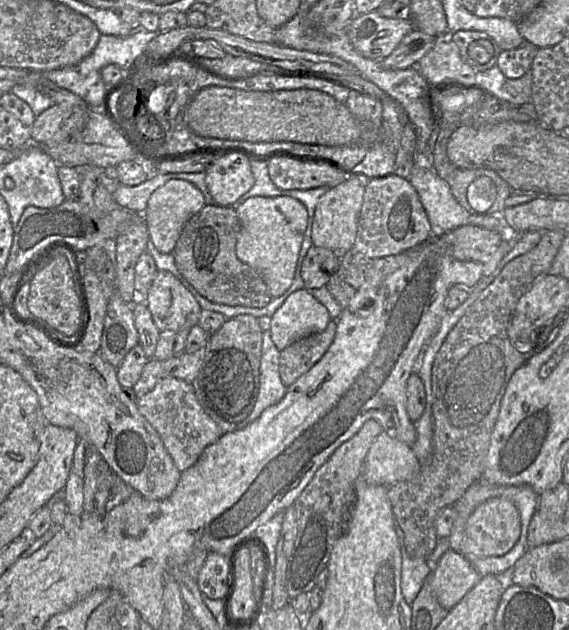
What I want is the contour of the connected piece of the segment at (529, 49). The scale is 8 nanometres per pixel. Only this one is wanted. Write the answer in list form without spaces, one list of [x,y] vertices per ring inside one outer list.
[[[524,40],[523,43],[515,49],[502,50],[496,65],[507,78],[521,78],[530,70],[538,49],[536,45]]]

